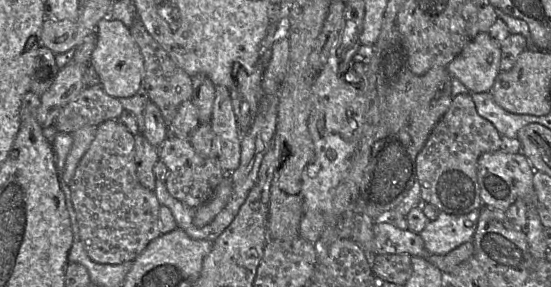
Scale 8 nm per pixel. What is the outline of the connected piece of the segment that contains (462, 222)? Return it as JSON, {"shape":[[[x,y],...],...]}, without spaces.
{"shape":[[[473,210],[464,215],[453,215],[440,212],[434,221],[429,221],[421,233],[425,248],[432,254],[445,255],[465,242],[473,241],[480,210]]]}

